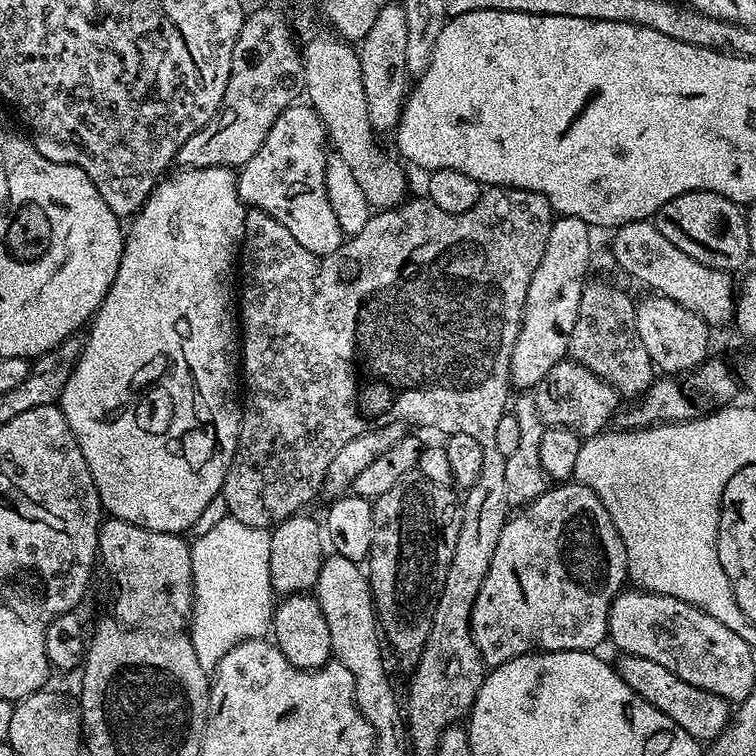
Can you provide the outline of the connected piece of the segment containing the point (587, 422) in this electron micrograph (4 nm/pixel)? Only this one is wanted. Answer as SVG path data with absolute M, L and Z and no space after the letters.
M565 358L552 367L550 374L542 378L534 389L536 409L545 425L553 428L568 428L581 438L595 436L609 427L608 419L617 415L622 397L614 386L610 386L598 374L586 370L576 360Z

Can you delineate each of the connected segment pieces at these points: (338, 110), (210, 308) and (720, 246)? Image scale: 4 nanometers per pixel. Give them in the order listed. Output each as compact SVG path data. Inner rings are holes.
M308 12L298 13L296 20L294 16L294 28L302 41L302 88L306 96L308 92L307 103L319 114L320 120L324 123L335 155L340 156L342 162L346 162L346 166L350 166L358 186L362 186L366 193L366 202L376 210L403 204L409 195L408 176L404 173L405 165L395 155L387 156L376 141L379 140L378 134L370 126L370 114L366 110L366 90L362 90L359 51L335 31L327 27L320 28L321 21L313 16Z
M185 168L173 171L153 188L148 201L131 221L132 229L127 229L118 274L90 321L84 349L74 366L74 374L70 374L70 382L66 382L66 390L62 390L58 401L58 407L82 450L82 458L86 458L86 466L90 466L90 474L100 495L103 511L109 517L125 520L146 530L187 533L187 528L194 527L199 522L200 515L211 506L212 499L215 496L217 499L223 493L224 479L236 453L242 415L242 332L238 327L238 257L244 242L246 211L246 205L238 194L236 178L237 173L230 168Z
M684 192L656 211L654 223L682 254L729 274L742 269L750 253L748 217L741 205L713 192Z

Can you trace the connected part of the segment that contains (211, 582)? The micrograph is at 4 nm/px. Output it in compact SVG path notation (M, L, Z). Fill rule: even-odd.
M230 515L223 519L210 525L190 544L194 597L190 639L202 670L210 674L215 673L222 658L226 658L234 646L267 637L274 611L270 578L271 531L246 526L246 522L238 522Z

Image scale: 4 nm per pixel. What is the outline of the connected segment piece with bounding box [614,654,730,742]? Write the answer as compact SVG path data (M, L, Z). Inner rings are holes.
M627 654L619 657L614 667L620 673L621 678L650 706L662 710L666 718L678 722L686 734L690 734L701 742L711 742L724 733L724 729L730 723L730 704L723 700L718 694L710 694L710 690L702 690L698 686L690 686L690 682L682 682L678 674L666 670L666 666L658 666L658 662L650 662L650 658L638 658ZM729 708L729 712L728 712Z

